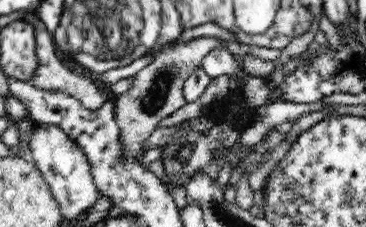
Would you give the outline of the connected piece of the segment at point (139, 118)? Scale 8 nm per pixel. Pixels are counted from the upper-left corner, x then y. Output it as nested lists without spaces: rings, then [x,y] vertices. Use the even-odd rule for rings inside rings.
[[[200,37],[181,45],[167,46],[151,65],[137,73],[133,87],[120,94],[114,105],[114,118],[119,128],[123,158],[131,156],[135,162],[142,163],[148,149],[146,145],[149,136],[160,126],[158,123],[188,103],[182,89],[190,74],[202,66],[203,57],[211,49],[227,50],[228,47],[226,41],[216,37]]]

